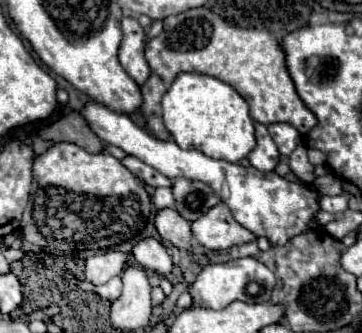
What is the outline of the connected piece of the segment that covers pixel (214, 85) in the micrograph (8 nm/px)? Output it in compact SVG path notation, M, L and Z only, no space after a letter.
M196 72L178 74L162 98L162 112L164 126L182 148L194 148L226 162L240 162L256 146L254 120L246 100L218 78Z

